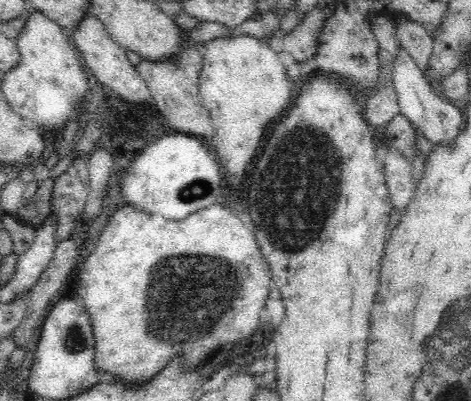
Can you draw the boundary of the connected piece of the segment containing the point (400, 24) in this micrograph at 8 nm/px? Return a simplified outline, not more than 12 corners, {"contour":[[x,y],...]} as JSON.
{"contour":[[398,16],[391,21],[401,46],[425,74],[432,36],[422,25]]}

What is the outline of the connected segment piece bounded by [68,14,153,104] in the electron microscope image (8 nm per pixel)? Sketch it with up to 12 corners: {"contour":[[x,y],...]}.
{"contour":[[100,19],[68,33],[86,69],[113,98],[153,102],[146,81]]}

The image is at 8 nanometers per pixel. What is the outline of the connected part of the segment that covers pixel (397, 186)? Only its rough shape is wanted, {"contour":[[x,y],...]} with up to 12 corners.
{"contour":[[390,147],[383,173],[392,208],[403,215],[415,189],[410,159]]}

